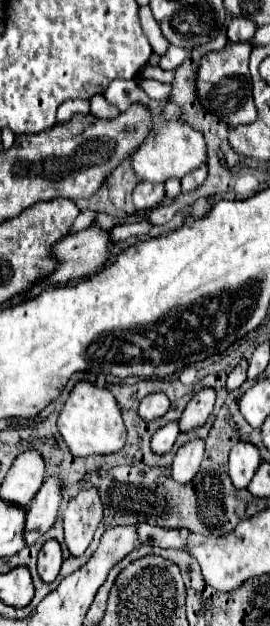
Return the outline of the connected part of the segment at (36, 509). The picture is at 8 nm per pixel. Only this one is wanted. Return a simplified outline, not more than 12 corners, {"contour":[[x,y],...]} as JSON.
{"contour":[[46,477],[26,509],[28,545],[54,525],[60,483]]}

